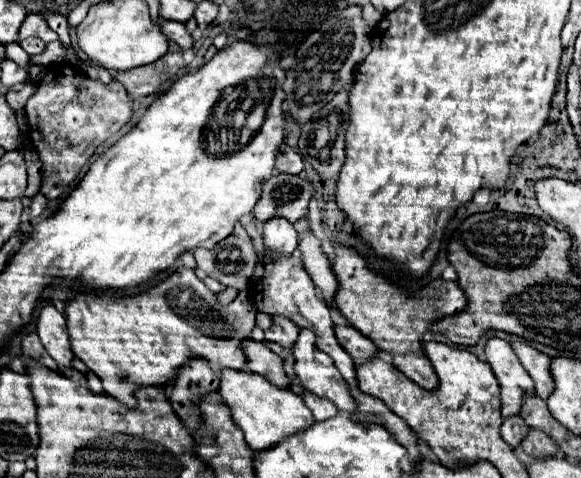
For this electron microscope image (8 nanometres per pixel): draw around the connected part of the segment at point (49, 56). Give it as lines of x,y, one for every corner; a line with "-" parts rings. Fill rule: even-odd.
53,42
53,44
47,44
45,50
31,58
35,64
41,64
41,66
49,66
49,64
57,64
57,62
63,62
67,56
67,48
61,44
61,42

